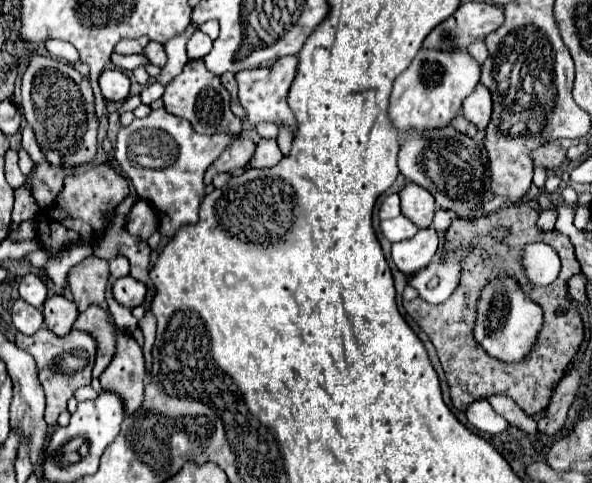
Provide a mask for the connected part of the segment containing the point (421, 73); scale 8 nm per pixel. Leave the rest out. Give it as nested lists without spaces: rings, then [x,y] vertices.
[[[419,51],[417,57],[411,61],[407,71],[403,71],[391,93],[389,105],[389,121],[391,125],[403,135],[409,129],[423,131],[423,129],[439,129],[447,127],[461,111],[463,99],[473,93],[479,83],[481,67],[475,59],[471,59],[465,51]]]

